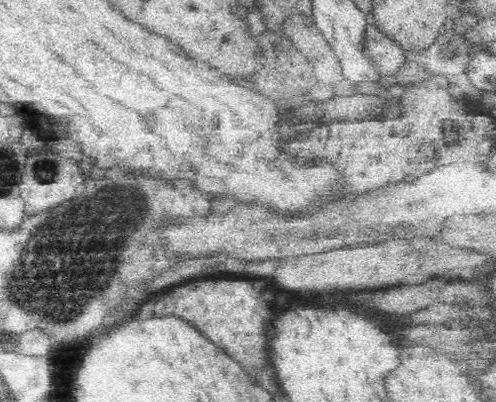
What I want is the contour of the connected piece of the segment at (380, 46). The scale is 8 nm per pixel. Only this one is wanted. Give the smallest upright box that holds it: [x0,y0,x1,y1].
[364,28,407,81]

